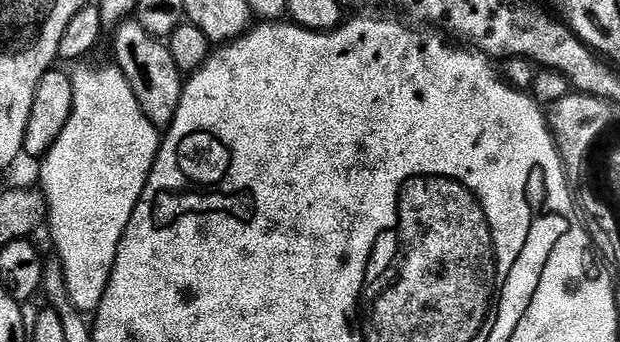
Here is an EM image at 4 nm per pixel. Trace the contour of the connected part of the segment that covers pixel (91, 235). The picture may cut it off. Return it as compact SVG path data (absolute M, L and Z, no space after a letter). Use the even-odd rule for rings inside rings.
M80 67L71 72L74 89L74 109L62 137L39 162L39 190L44 192L48 203L46 231L52 234L52 243L56 246L58 266L64 274L65 289L69 300L83 313L94 313L106 293L106 285L112 276L118 245L130 225L130 217L146 189L146 181L152 172L154 161L160 152L161 132L142 113L130 81L119 67Z

